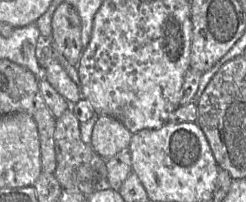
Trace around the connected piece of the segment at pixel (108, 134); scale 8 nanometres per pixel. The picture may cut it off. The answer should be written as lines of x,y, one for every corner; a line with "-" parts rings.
100,115
92,131
91,146
104,160
128,150
132,133
116,118

